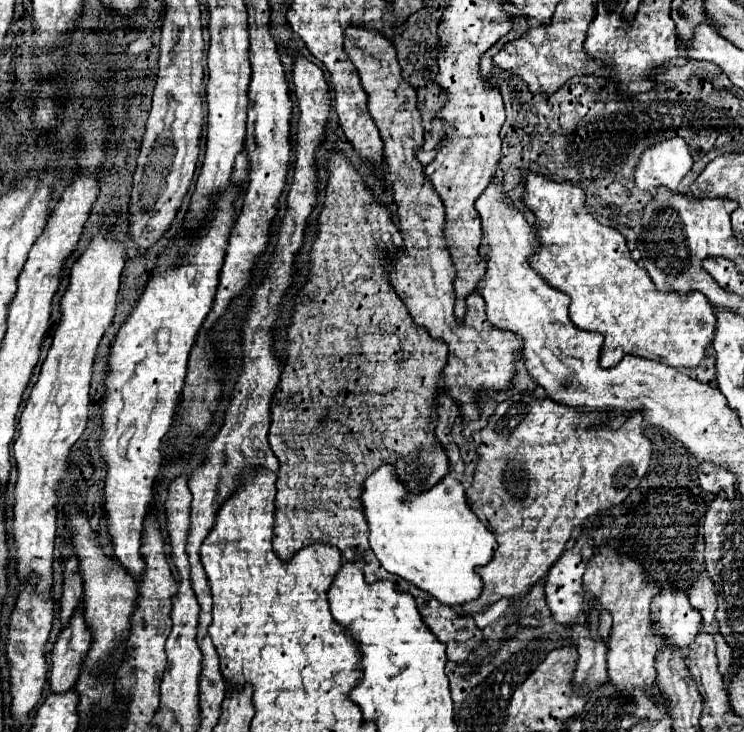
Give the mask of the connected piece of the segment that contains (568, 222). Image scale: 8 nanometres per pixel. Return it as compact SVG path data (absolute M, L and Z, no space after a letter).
M536 173L528 175L524 203L538 219L538 237L542 241L542 249L530 257L532 269L548 285L570 295L570 319L576 327L604 335L604 351L600 353L602 367L614 367L628 353L670 367L698 367L706 359L706 349L712 345L716 333L716 313L708 299L698 291L688 297L658 291L646 269L630 257L626 239L616 229L600 225L588 215L584 197L584 191L572 183L554 183Z

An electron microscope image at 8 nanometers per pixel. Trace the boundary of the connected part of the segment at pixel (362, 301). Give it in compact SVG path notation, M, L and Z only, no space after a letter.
M330 149L326 167L328 183L310 249L310 275L294 299L290 325L286 329L288 357L284 359L280 383L270 403L272 425L268 441L280 461L274 551L280 557L290 559L298 549L316 541L336 545L346 561L352 561L358 551L366 561L366 581L374 583L378 579L388 579L394 581L400 591L410 591L424 623L432 629L438 641L448 645L448 659L462 663L468 661L468 653L484 639L474 617L460 615L454 607L438 603L420 587L386 573L370 549L368 525L362 517L362 505L358 505L362 481L382 463L394 463L398 467L398 477L402 477L412 493L422 493L422 489L436 485L448 473L446 451L430 431L448 345L442 339L432 339L424 327L414 323L406 305L388 281L380 249L398 251L398 247L402 247L402 237L386 205L376 199L372 189L362 181L358 169L354 169L342 151Z

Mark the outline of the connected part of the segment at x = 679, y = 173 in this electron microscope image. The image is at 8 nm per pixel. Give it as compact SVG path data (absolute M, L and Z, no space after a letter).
M674 137L642 153L642 161L636 167L636 185L644 191L654 191L658 187L678 191L680 181L690 173L690 169L690 147L682 137Z

